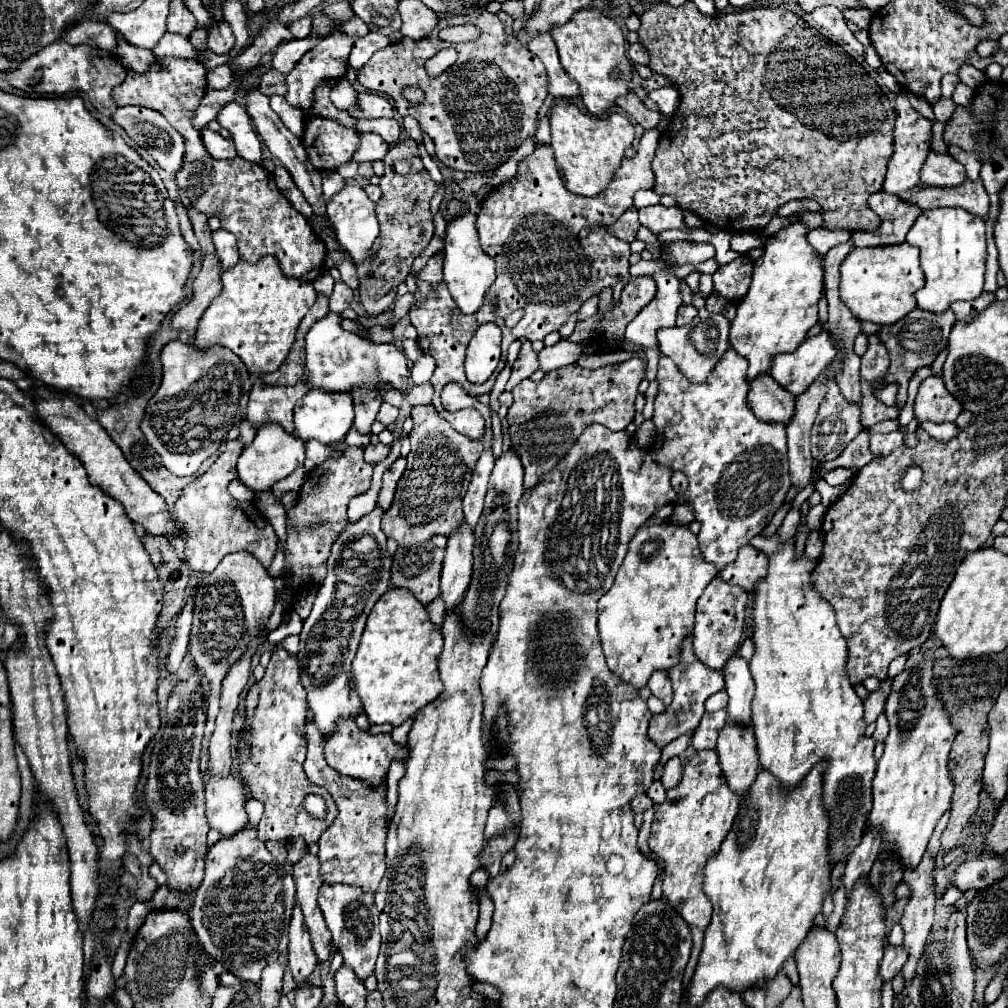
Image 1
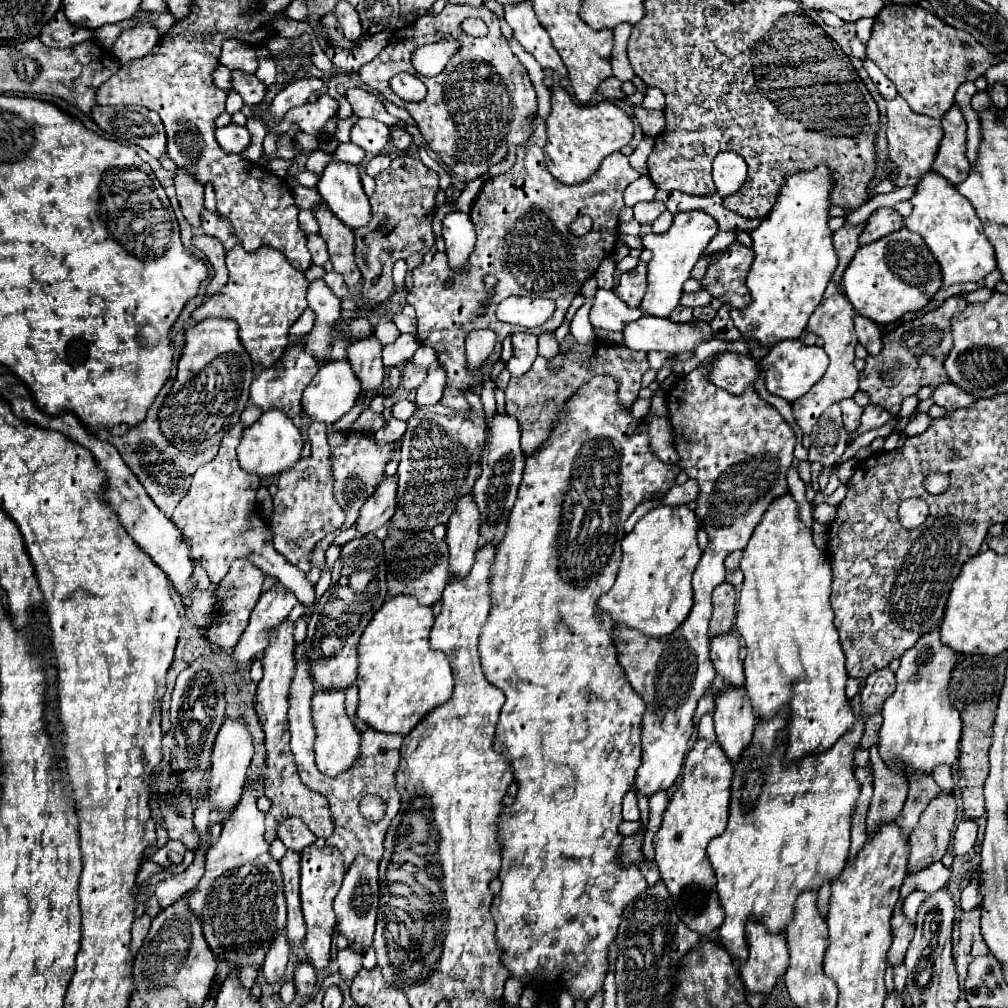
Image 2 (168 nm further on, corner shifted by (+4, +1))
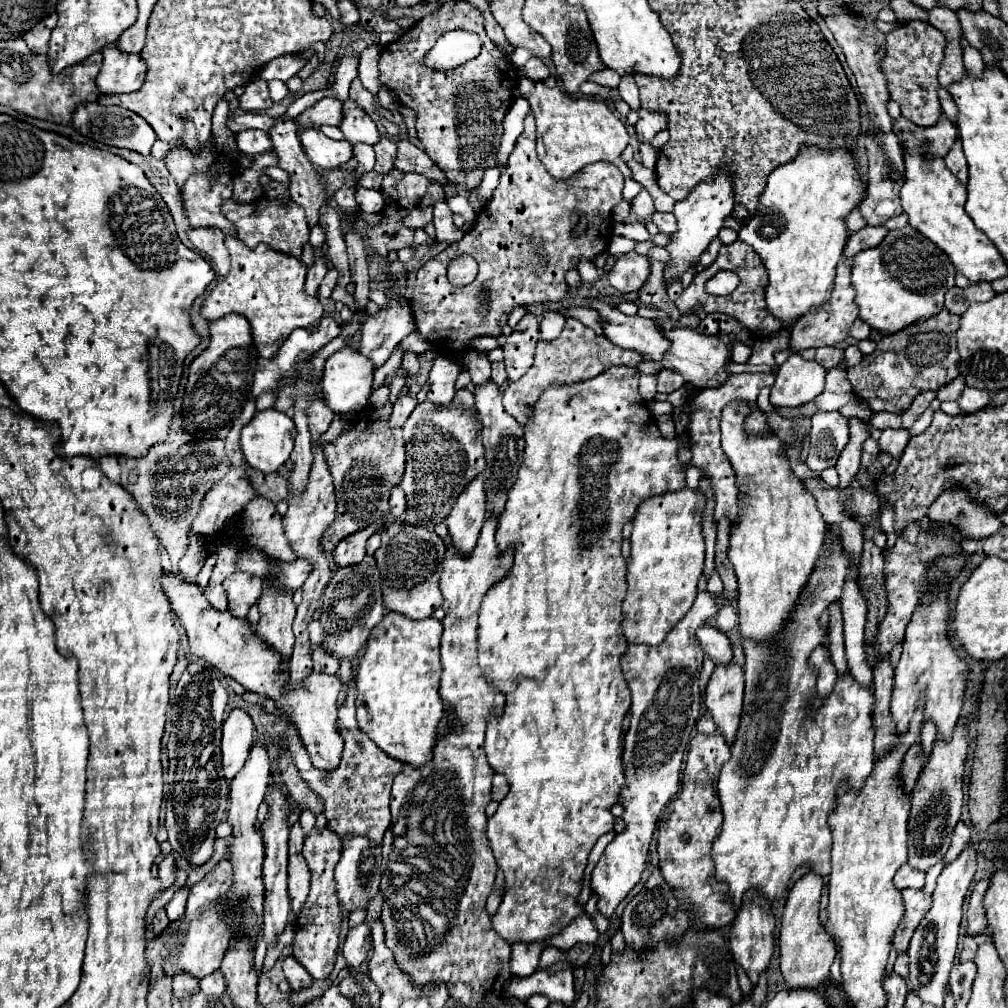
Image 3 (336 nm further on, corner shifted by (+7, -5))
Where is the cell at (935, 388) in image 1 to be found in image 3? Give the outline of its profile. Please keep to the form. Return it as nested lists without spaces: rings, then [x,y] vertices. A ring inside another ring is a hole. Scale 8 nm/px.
[[[965,389],[963,395],[957,399],[957,403],[961,405],[961,409],[965,413],[975,413],[975,411],[981,411],[983,407],[991,407],[993,403],[993,397],[989,391],[979,391],[979,389]]]

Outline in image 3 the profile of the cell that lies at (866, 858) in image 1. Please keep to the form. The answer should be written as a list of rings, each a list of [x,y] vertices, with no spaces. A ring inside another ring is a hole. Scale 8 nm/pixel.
[[[919,741],[907,751],[905,761],[903,761],[903,771],[901,771],[901,779],[903,779],[903,787],[907,793],[911,793],[919,773],[923,769],[923,749],[919,745]]]

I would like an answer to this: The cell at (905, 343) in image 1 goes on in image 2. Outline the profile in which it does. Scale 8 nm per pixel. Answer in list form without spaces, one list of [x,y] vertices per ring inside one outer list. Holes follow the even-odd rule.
[[[962,297],[946,299],[938,309],[928,311],[926,315],[902,323],[894,331],[882,337],[884,349],[876,357],[866,357],[866,367],[860,373],[860,389],[870,395],[872,405],[880,405],[892,415],[898,415],[904,397],[910,397],[922,385],[936,387],[940,383],[948,383],[948,375],[944,371],[944,359],[952,349],[950,335],[950,317],[956,311],[962,311],[966,301]]]

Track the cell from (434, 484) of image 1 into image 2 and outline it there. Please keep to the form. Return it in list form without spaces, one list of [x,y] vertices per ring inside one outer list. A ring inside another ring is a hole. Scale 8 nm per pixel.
[[[476,397],[470,411],[450,411],[442,405],[420,405],[414,415],[408,419],[408,429],[402,437],[400,449],[400,467],[398,467],[398,495],[396,495],[396,513],[390,519],[388,527],[410,529],[410,531],[430,531],[432,527],[450,519],[460,497],[468,495],[478,479],[478,461],[484,449],[486,439],[486,421],[482,401]]]

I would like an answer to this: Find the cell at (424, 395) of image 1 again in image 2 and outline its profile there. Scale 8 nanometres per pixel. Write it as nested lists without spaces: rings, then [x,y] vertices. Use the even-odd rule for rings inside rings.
[[[408,363],[406,369],[402,371],[402,387],[404,387],[408,393],[414,393],[414,391],[422,385],[422,381],[426,379],[424,373],[426,373],[424,369],[412,369],[410,363]]]

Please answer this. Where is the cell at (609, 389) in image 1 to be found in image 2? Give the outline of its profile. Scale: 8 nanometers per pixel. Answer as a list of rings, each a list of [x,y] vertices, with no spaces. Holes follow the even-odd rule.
[[[568,335],[566,341],[560,347],[562,349],[572,347],[572,353],[570,353],[570,357],[566,357],[562,367],[558,367],[554,371],[548,371],[548,361],[538,357],[534,361],[532,369],[526,375],[510,379],[510,385],[506,389],[506,413],[516,417],[516,421],[520,423],[522,453],[524,453],[526,459],[530,455],[538,453],[546,445],[556,421],[560,419],[560,413],[566,411],[568,399],[584,383],[588,383],[592,377],[596,377],[596,375],[612,375],[618,381],[618,399],[620,399],[620,405],[624,409],[632,407],[632,403],[638,399],[642,375],[644,375],[644,371],[648,371],[646,353],[632,351],[632,349],[628,349],[624,345],[620,345],[620,349],[612,349],[612,347],[606,347],[606,345],[608,345],[606,341],[596,341],[592,345],[582,347],[572,339],[572,335]]]

